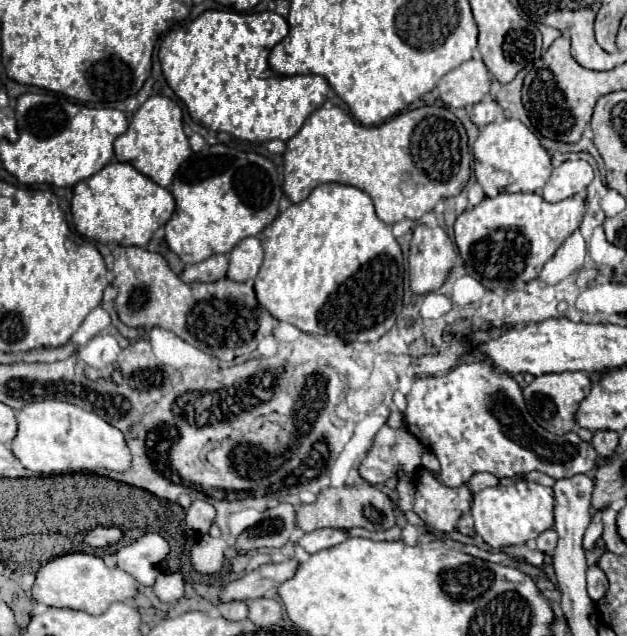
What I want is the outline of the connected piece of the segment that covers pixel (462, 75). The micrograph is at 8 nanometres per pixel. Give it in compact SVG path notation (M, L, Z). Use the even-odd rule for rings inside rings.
M475 48L471 60L447 72L439 82L439 98L453 108L465 108L481 102L489 94L489 70Z

